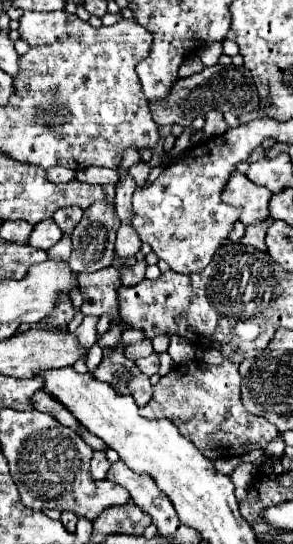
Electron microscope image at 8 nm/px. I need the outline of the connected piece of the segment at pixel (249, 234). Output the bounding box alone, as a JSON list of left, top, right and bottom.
[239,217,273,251]

